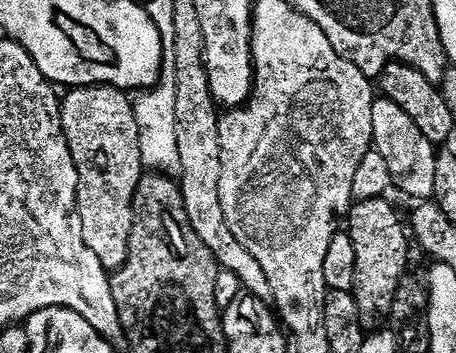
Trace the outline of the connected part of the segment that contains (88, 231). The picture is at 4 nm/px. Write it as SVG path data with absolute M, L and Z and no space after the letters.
M90 84L86 88L73 88L67 95L68 97L65 95L62 100L60 117L64 137L70 146L74 166L78 170L76 209L78 218L82 218L82 238L86 238L86 246L94 250L98 262L102 262L104 268L115 270L123 266L126 260L126 250L130 246L134 194L138 190L138 182L146 174L132 100L127 91L112 88L109 84Z

